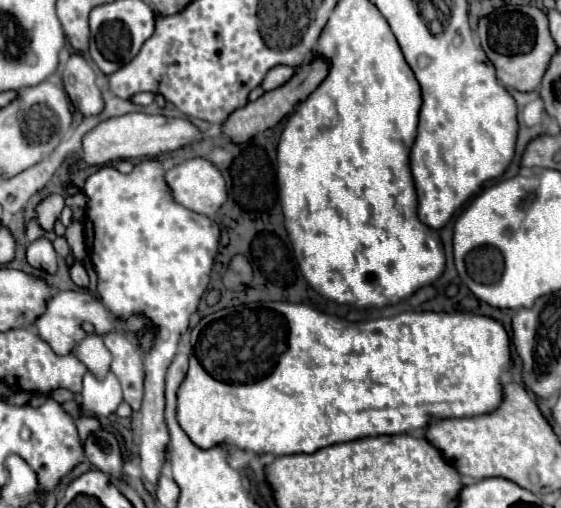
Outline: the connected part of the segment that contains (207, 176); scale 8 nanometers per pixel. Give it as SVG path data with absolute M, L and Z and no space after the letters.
M201 157L169 169L165 173L165 183L173 201L211 219L227 199L223 175L213 163Z

